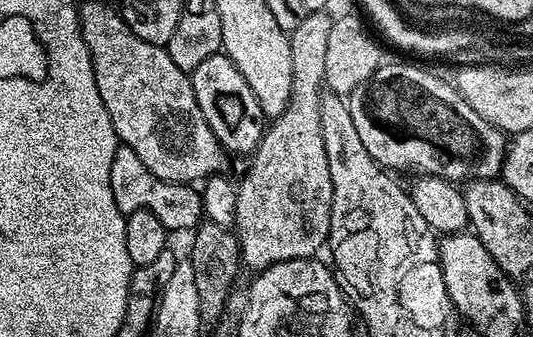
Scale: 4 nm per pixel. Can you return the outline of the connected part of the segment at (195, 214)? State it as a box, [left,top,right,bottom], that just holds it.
[110,145,204,233]

